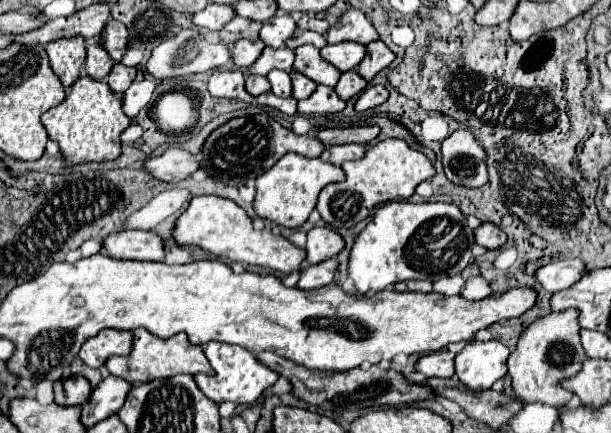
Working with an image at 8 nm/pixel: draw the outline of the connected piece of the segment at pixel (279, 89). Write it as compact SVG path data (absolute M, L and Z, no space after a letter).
M271 70L267 74L267 80L271 82L271 92L273 94L283 96L283 98L291 96L291 78L289 78L287 72L283 72L283 70Z

